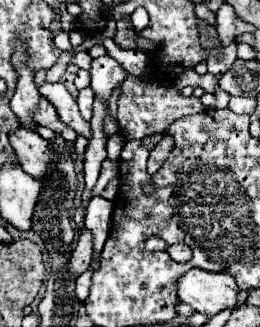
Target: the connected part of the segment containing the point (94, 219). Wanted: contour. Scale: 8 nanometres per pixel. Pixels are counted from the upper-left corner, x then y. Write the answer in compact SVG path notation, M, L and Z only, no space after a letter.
M95 196L87 206L85 228L93 232L93 272L97 272L101 266L103 244L111 230L111 210L113 210L113 202L101 196Z

